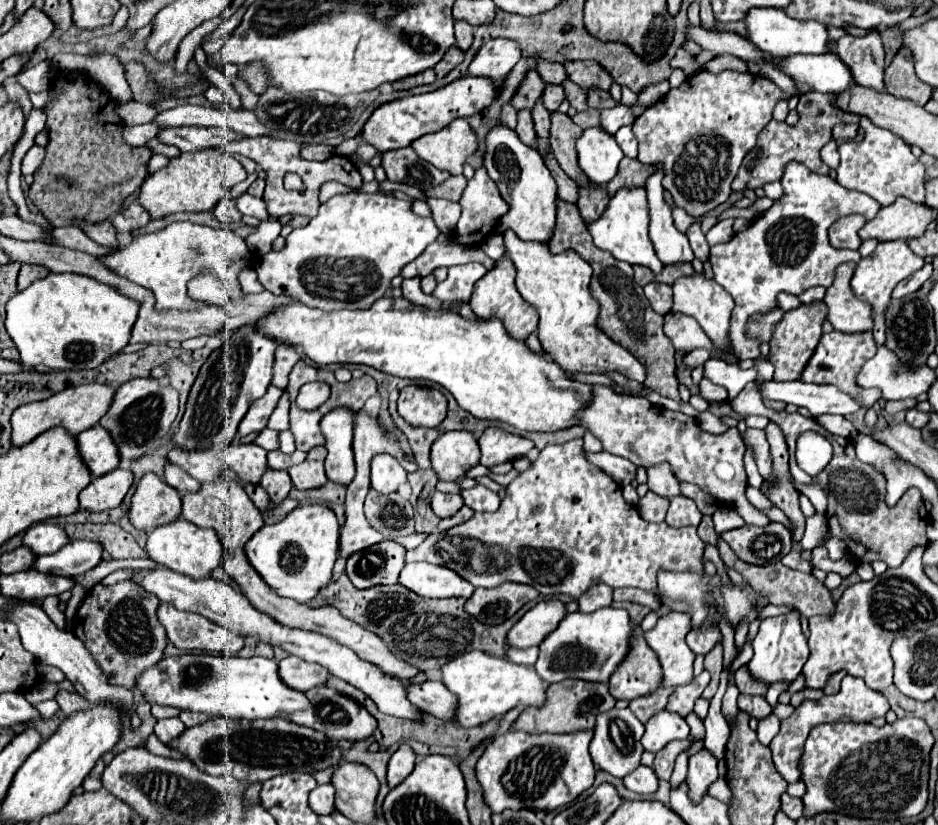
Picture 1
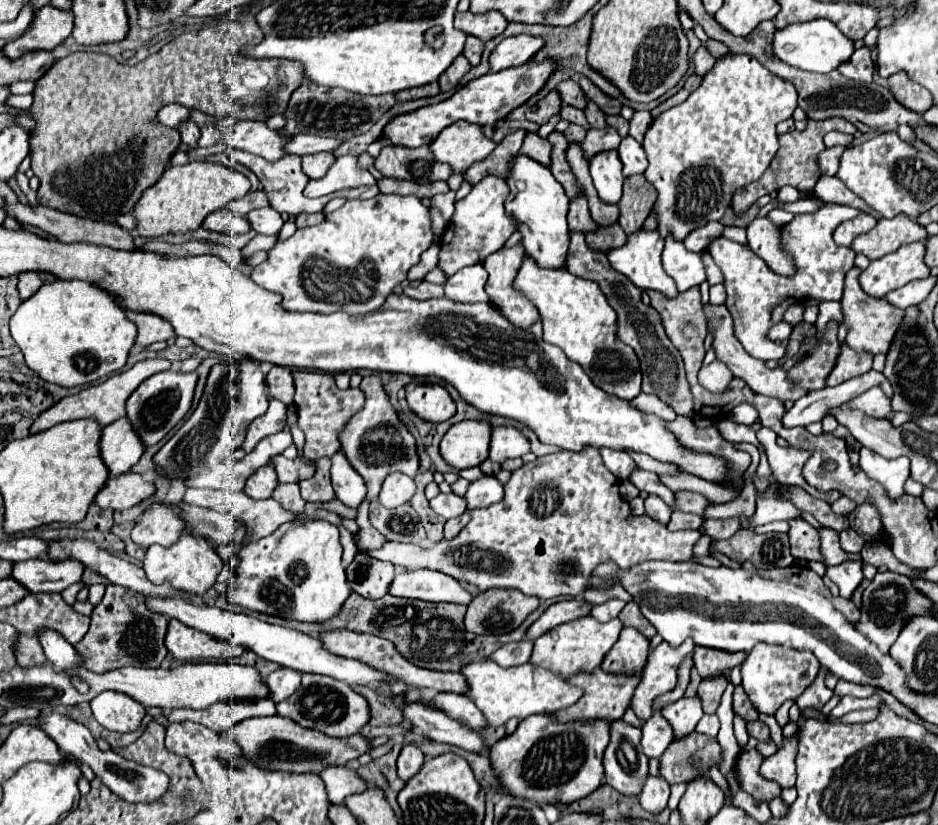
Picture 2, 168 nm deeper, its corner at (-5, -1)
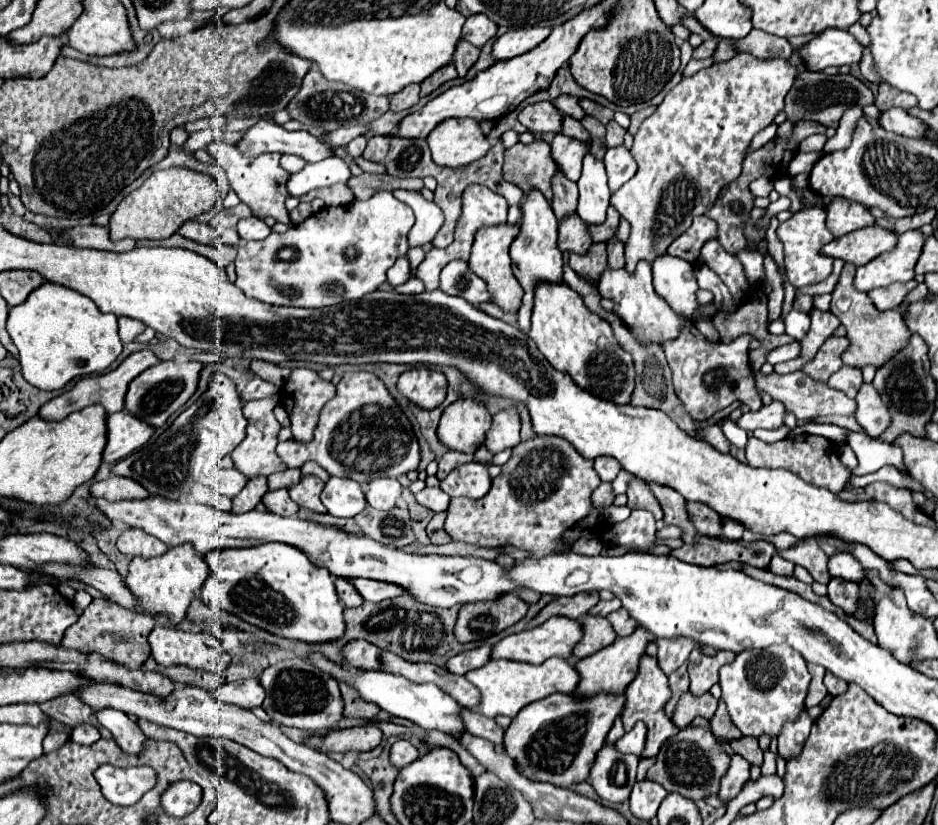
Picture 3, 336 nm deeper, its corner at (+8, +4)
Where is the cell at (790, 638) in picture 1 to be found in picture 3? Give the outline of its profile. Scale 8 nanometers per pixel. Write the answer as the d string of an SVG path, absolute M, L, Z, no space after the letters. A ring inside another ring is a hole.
M770 645L760 651L738 653L734 663L720 669L718 683L730 721L744 737L778 737L782 725L786 721L796 721L798 713L804 709L810 673L806 669L806 661L792 647Z

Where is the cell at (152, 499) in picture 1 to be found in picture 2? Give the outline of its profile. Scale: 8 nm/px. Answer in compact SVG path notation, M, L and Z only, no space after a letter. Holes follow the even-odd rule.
M153 502L141 514L141 520L135 524L131 532L131 538L137 546L147 550L151 544L173 544L183 530L185 522L181 522L181 510L177 510L175 504Z

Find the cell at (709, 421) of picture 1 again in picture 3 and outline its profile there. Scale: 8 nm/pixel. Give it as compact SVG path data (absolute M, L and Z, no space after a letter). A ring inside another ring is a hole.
M724 519L724 537L728 541L740 541L742 533L744 533L744 527L740 527L740 523L732 519Z

